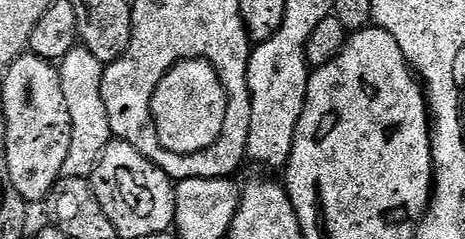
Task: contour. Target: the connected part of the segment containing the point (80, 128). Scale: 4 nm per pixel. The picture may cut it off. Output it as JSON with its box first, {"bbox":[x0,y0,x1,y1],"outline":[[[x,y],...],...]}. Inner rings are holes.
{"bbox":[59,45,113,178],"outline":[[[82,45],[75,46],[59,63],[61,89],[65,96],[66,109],[69,111],[71,135],[69,154],[65,159],[63,176],[71,178],[90,178],[95,162],[110,144],[113,131],[109,127],[104,101],[101,99],[100,81],[103,78],[104,64]]]}

